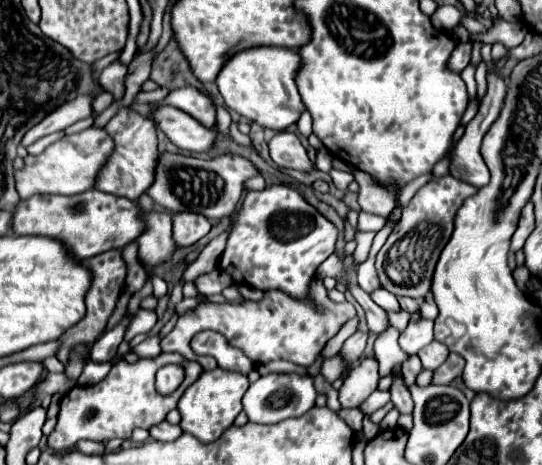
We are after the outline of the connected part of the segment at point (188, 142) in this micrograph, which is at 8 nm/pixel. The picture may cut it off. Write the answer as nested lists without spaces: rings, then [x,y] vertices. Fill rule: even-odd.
[[[170,105],[154,107],[150,111],[150,117],[166,133],[166,137],[180,149],[206,151],[212,147],[214,133],[180,109],[174,109]]]

